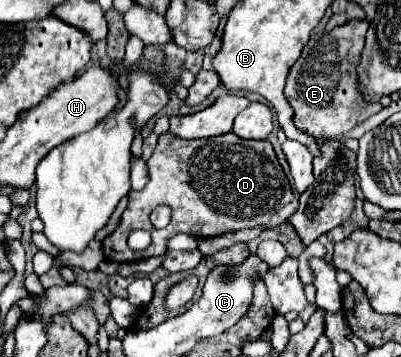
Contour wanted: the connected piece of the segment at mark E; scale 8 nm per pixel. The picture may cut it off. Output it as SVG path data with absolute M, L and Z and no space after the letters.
M369 18L349 20L343 26L333 28L331 32L311 36L307 46L303 48L303 54L293 64L285 84L285 98L295 110L293 120L301 132L307 132L315 138L345 134L383 108L379 102L361 104L357 80L353 80L353 68L357 66L357 60L361 56L367 28Z

